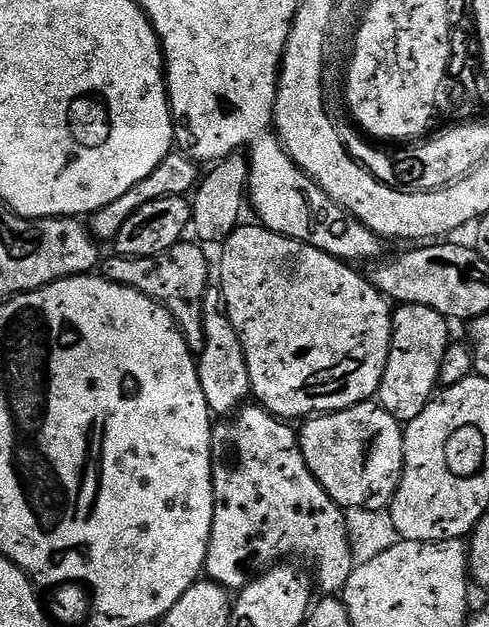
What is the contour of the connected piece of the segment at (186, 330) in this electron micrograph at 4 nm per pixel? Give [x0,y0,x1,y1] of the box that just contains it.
[99,240,211,356]

